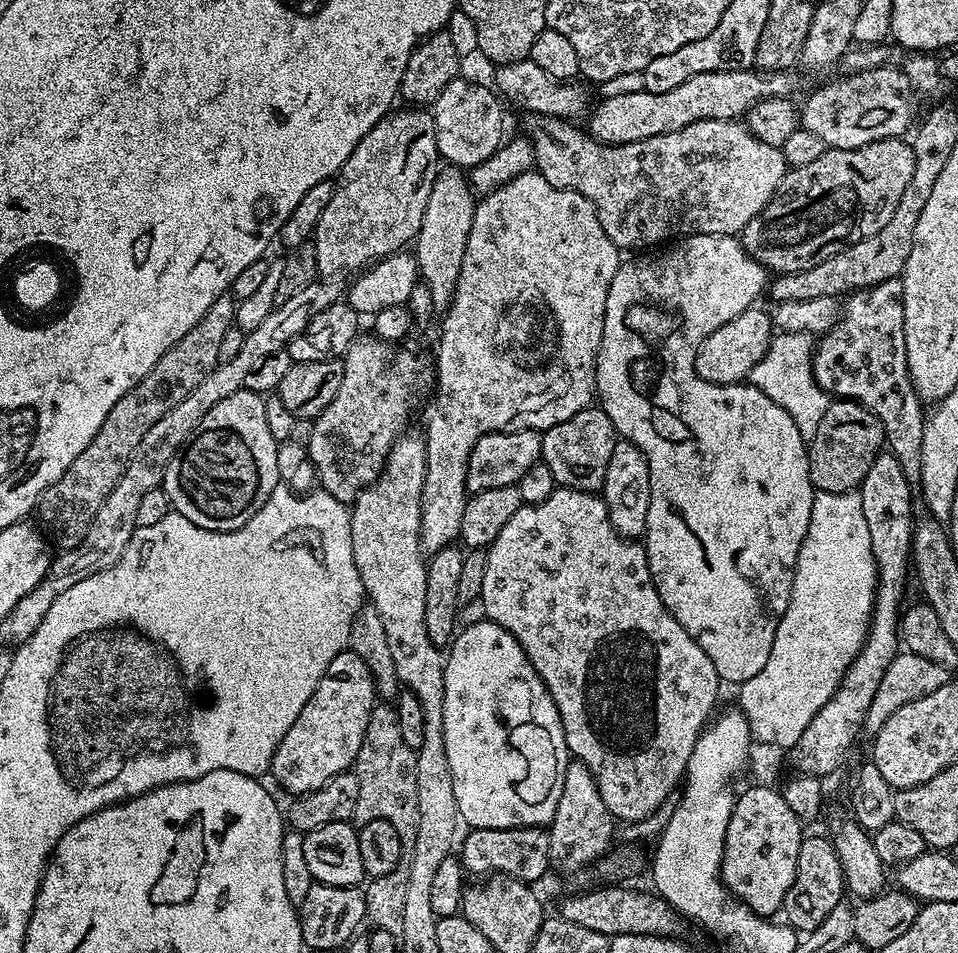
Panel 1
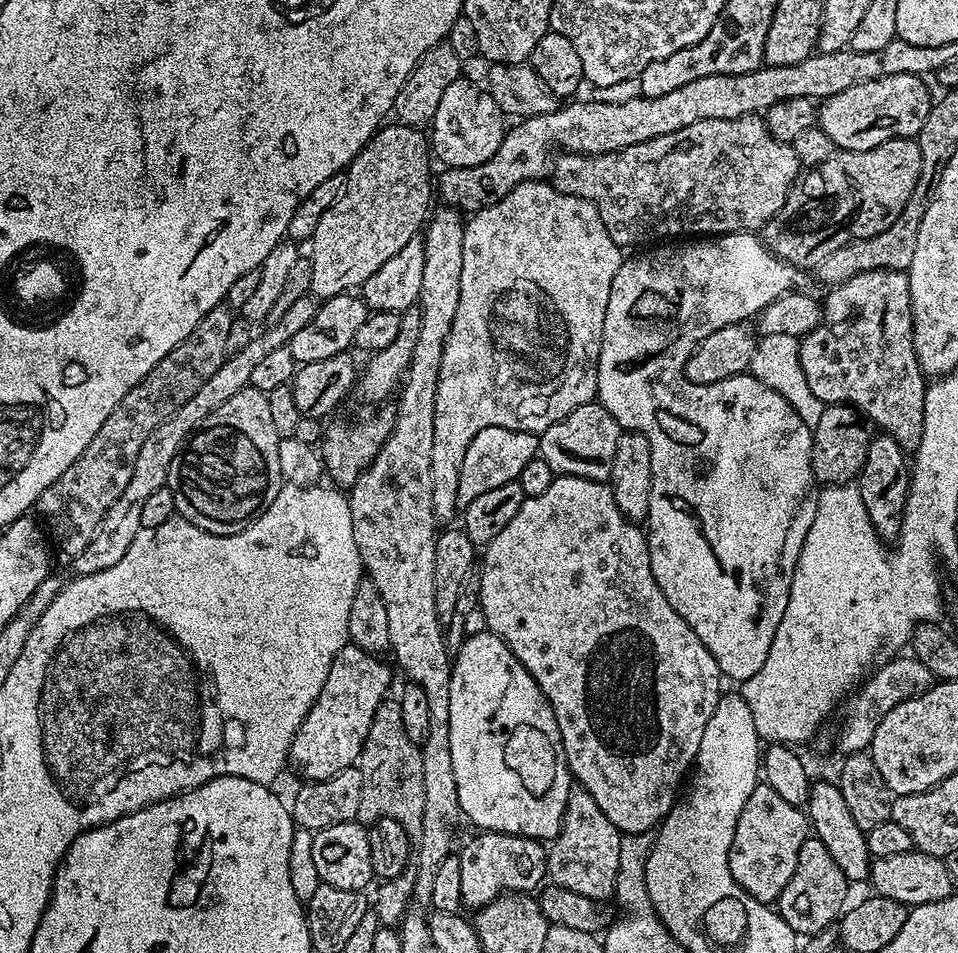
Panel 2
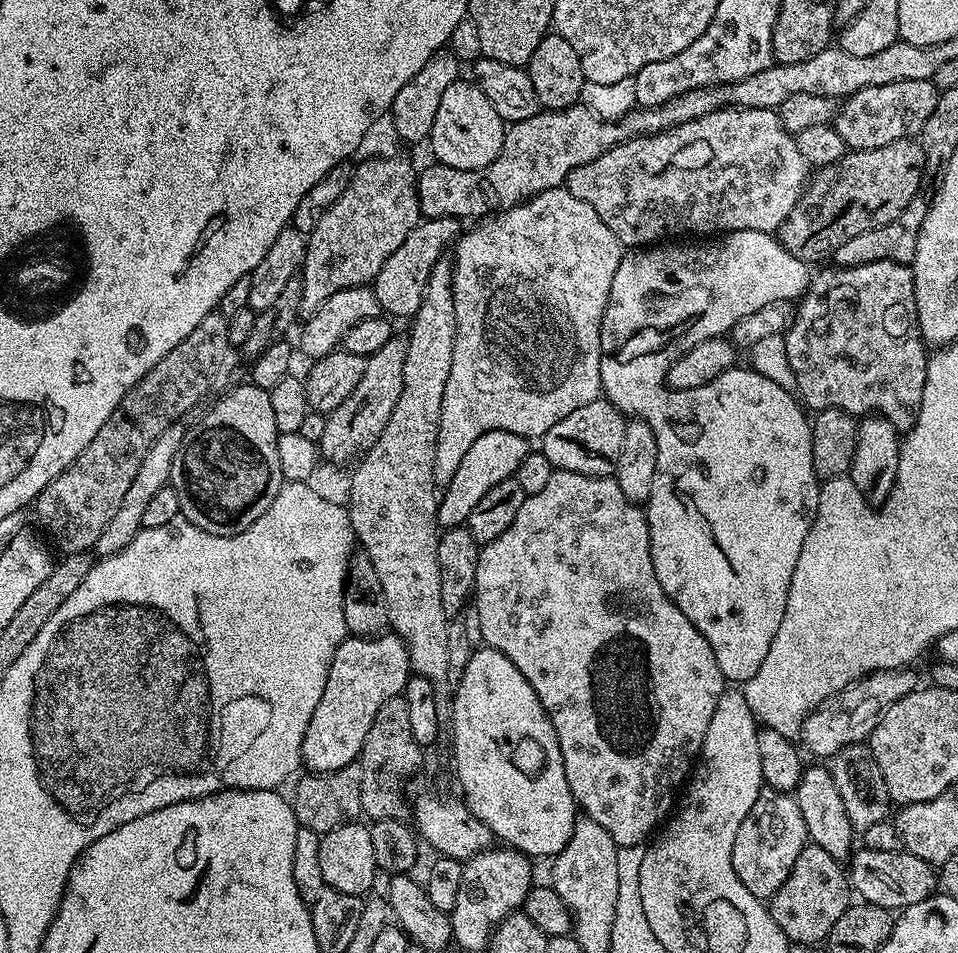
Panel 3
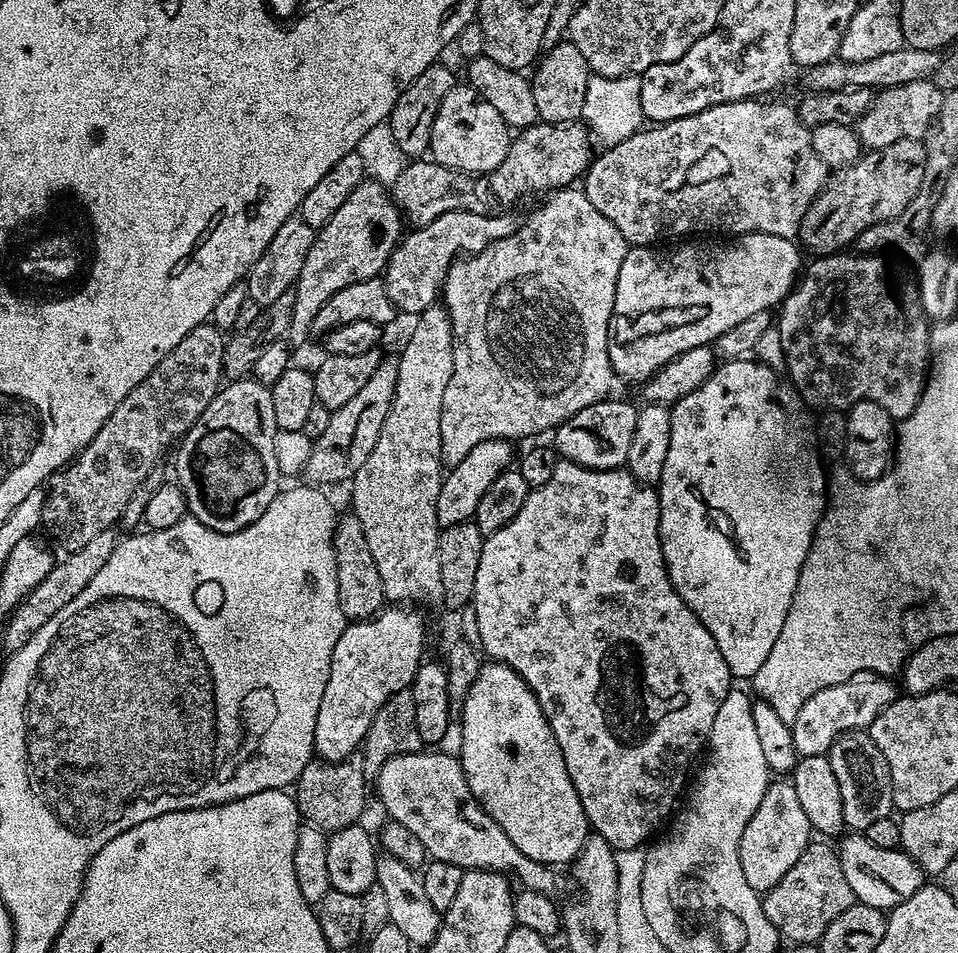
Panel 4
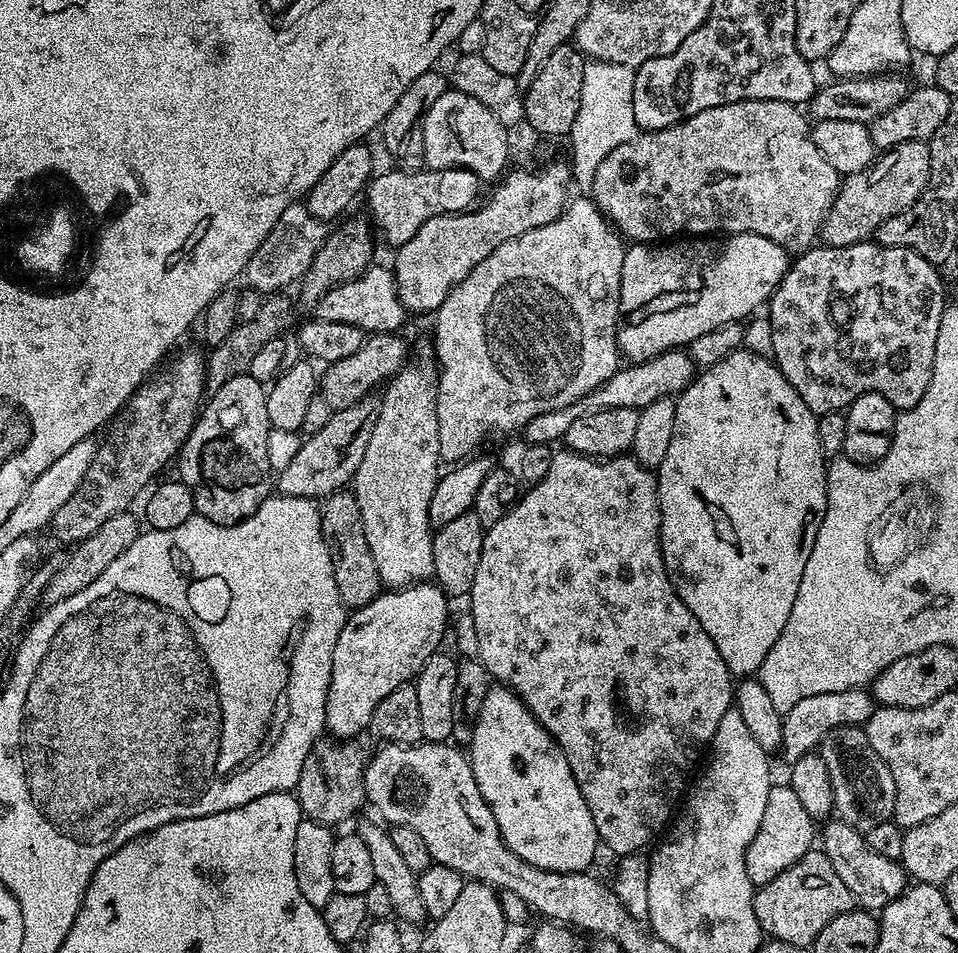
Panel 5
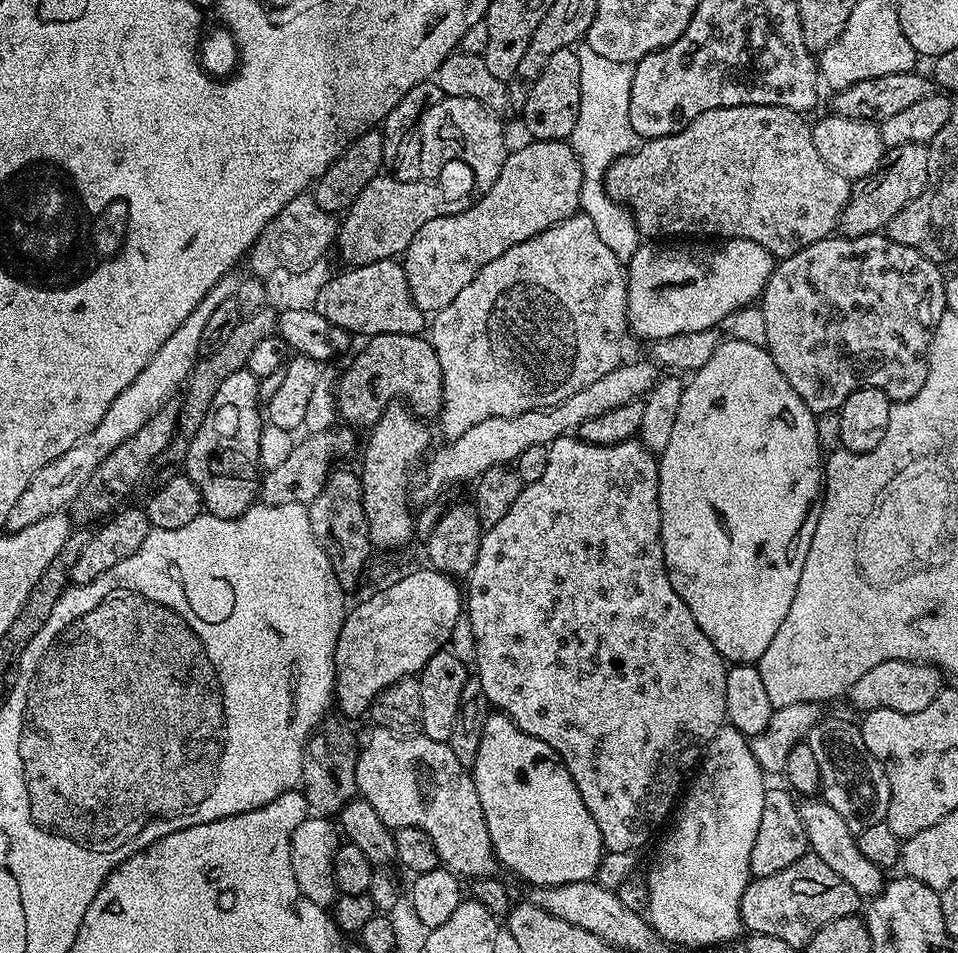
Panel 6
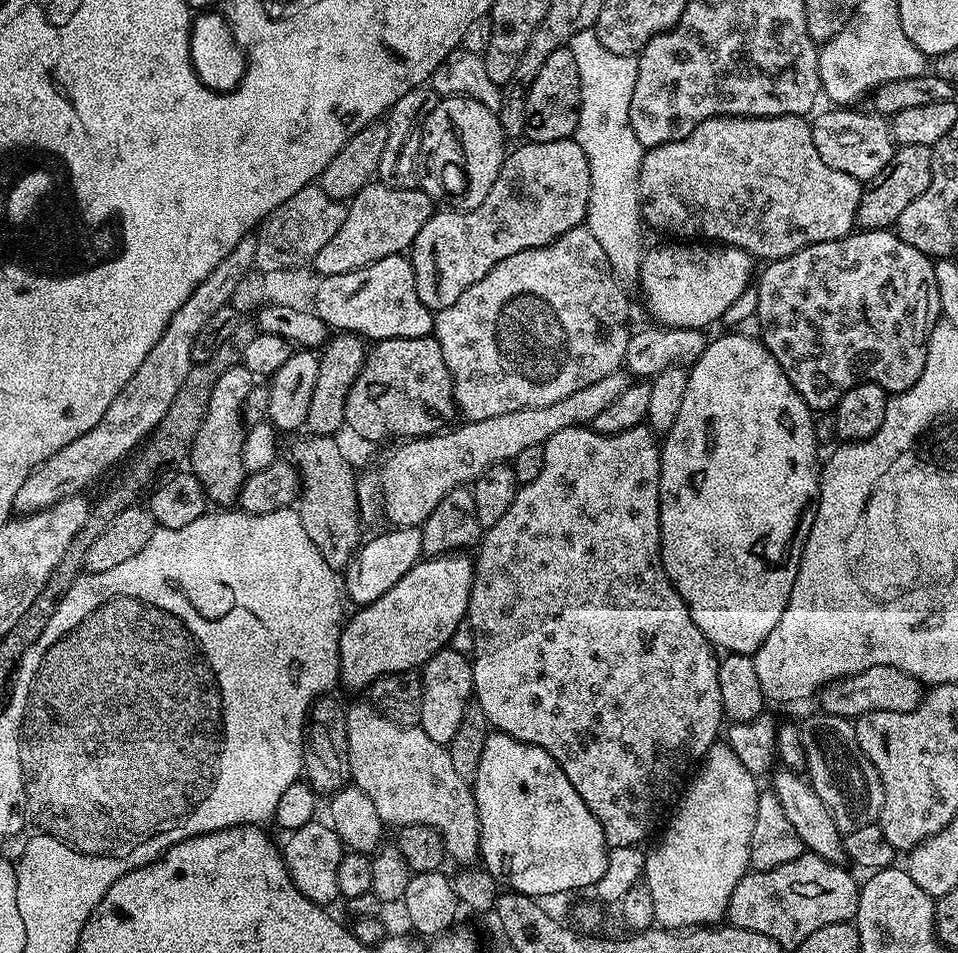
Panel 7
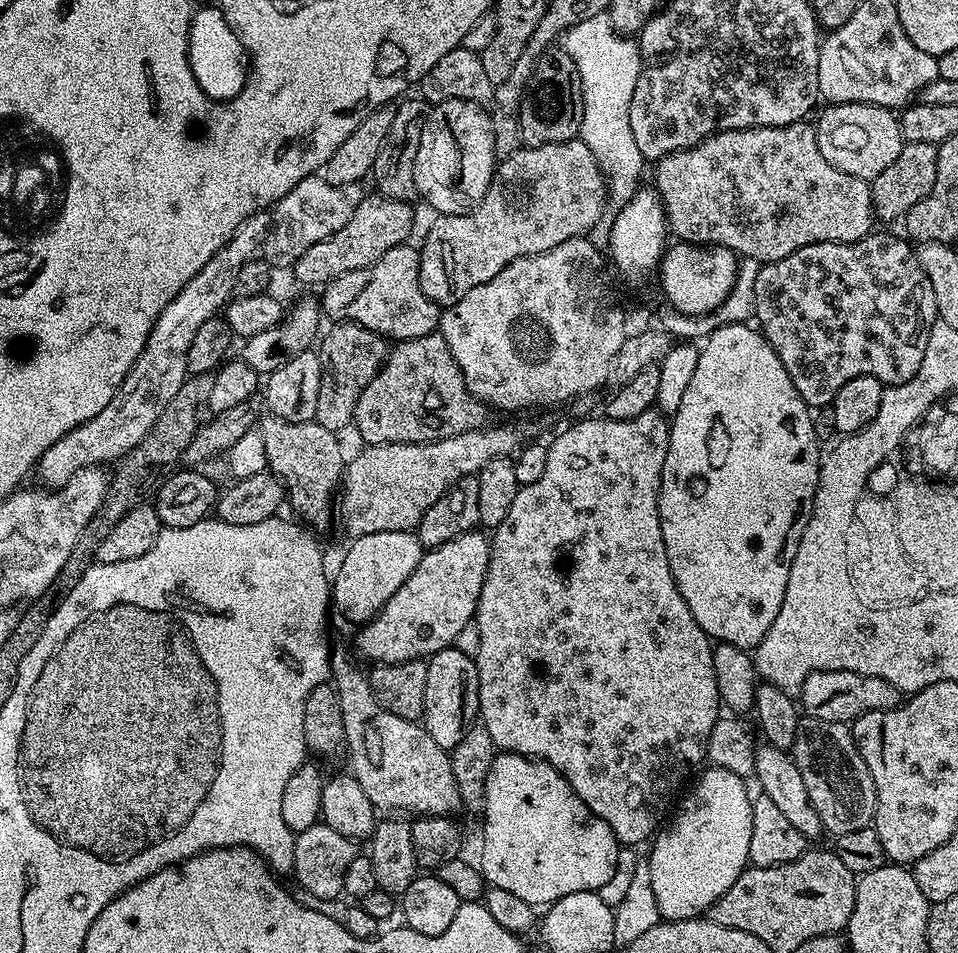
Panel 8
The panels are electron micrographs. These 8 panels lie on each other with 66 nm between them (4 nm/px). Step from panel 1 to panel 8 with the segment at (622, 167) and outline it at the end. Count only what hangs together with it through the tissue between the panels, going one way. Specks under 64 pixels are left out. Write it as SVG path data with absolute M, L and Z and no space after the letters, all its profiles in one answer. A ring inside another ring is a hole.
M801 122L799 124L787 124L777 128L743 128L742 130L726 130L725 132L714 132L706 137L701 144L694 145L681 152L675 152L669 156L655 161L656 181L654 187L660 194L660 201L664 207L664 217L668 220L671 235L677 241L690 244L703 244L711 246L717 244L735 252L737 257L748 257L756 259L764 264L772 264L776 260L786 258L794 254L794 250L802 250L807 244L821 244L822 242L834 242L835 244L853 244L862 237L873 231L874 209L872 207L872 189L869 181L859 180L850 174L842 174L826 158L822 158L822 150L818 150L818 138L816 129L811 123Z

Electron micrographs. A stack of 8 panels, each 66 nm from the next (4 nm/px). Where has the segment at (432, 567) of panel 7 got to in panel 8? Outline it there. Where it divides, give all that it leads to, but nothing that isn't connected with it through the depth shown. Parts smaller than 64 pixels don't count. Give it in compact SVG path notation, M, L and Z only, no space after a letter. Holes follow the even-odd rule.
M473 530L446 542L437 548L427 549L423 553L414 572L406 578L402 586L394 594L372 620L369 620L359 630L356 636L355 651L377 664L400 664L411 660L421 660L432 656L438 650L455 645L462 626L473 623L478 594L482 594L482 582L486 578L486 570L490 562L490 540L483 531Z

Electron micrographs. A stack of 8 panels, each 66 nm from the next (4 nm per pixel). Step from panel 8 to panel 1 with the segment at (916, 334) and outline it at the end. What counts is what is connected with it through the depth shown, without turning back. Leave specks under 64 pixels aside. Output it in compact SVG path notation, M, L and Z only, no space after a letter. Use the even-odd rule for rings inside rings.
M903 279L887 280L863 292L851 293L843 301L840 319L828 332L819 337L815 352L812 353L812 369L820 389L836 398L854 400L868 408L879 418L884 427L887 451L893 452L906 474L906 482L913 490L922 482L922 442L926 423L925 405L914 390L906 360L906 330L904 329Z

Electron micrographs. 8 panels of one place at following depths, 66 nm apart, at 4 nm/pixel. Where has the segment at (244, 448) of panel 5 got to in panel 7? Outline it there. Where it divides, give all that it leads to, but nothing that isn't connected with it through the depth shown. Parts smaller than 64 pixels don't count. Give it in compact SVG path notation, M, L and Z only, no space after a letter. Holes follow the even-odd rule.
M243 363L235 364L230 370L226 370L226 374L218 378L214 394L210 394L210 406L206 410L206 418L192 443L190 471L198 478L209 501L216 506L232 506L240 499L246 475L242 462L246 431L243 403L246 402L246 396L253 385L253 374L244 368Z

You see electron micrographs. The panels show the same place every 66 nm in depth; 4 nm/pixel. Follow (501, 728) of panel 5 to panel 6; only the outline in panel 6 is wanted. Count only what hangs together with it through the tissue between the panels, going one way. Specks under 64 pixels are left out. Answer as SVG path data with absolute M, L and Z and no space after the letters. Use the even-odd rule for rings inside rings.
M492 714L485 722L481 745L470 771L478 790L478 802L482 802L492 849L503 867L505 864L514 875L521 876L528 886L541 888L557 888L566 882L582 882L597 875L600 859L606 856L598 822L594 822L590 810L586 810L586 802L582 802L582 794L578 794L570 770L566 770L550 745L528 736L510 717Z

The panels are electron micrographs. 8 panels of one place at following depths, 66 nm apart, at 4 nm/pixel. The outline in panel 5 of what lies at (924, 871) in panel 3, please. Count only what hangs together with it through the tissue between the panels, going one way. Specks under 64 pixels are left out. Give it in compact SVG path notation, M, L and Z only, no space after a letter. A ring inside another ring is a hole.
M832 818L824 826L822 850L826 858L830 858L830 866L834 866L838 878L846 882L846 887L859 907L865 910L883 910L887 904L894 902L904 893L906 873L904 865L899 860L882 858L882 854L874 854L874 850L868 848L865 833L852 828L845 820Z

